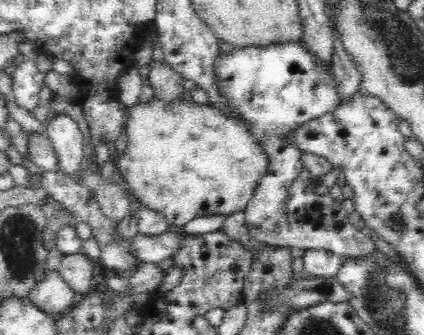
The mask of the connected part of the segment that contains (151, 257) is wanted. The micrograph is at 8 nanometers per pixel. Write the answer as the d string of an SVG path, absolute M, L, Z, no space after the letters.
M170 228L168 231L156 236L146 236L139 232L133 236L133 244L137 247L139 262L162 262L172 258L181 247L186 234L180 228Z

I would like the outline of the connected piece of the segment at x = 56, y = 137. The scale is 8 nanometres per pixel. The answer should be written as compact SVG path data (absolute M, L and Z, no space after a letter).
M64 112L57 113L44 128L61 168L61 172L80 180L80 162L84 156L84 136L78 124Z

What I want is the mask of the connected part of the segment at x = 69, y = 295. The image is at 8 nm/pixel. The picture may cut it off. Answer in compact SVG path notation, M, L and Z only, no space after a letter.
M47 271L30 294L31 303L54 316L61 315L76 304L79 295L70 289L69 283L56 271Z

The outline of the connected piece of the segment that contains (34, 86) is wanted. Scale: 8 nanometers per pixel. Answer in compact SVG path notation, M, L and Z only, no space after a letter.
M24 59L12 74L15 103L20 108L32 111L38 106L38 93L44 86L44 74L38 70L36 62Z

